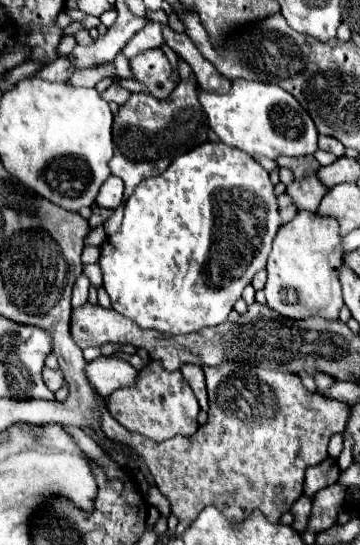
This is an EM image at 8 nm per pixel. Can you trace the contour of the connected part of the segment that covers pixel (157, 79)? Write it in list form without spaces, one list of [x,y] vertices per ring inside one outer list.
[[[161,48],[147,50],[145,54],[133,58],[131,70],[135,74],[135,80],[145,84],[155,98],[167,98],[179,80],[167,54]]]

